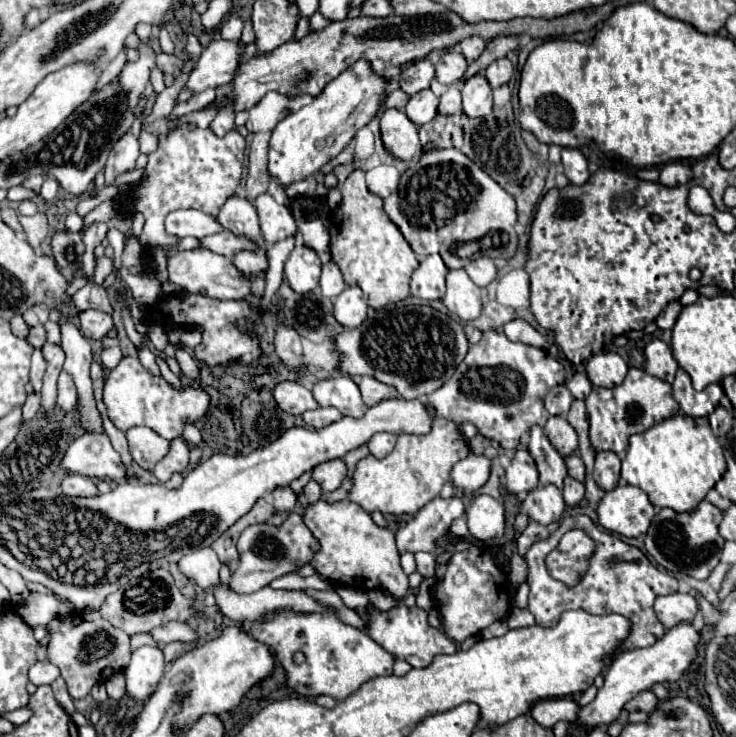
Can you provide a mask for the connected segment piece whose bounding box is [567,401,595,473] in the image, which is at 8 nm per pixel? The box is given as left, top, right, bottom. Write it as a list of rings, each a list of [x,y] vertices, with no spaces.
[[[575,401],[573,407],[569,409],[567,421],[571,423],[571,427],[577,431],[579,435],[579,451],[581,451],[581,459],[587,465],[587,471],[593,473],[593,459],[595,453],[591,451],[591,443],[589,443],[589,419],[587,419],[587,411],[585,411],[585,403],[583,401]]]

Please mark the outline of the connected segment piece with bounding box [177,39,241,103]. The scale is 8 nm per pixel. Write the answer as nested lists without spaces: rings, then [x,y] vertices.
[[[223,39],[211,41],[209,47],[203,49],[193,71],[189,73],[187,83],[181,87],[177,103],[185,103],[193,95],[209,87],[227,85],[233,79],[233,71],[237,71],[239,57],[241,57],[241,45]]]

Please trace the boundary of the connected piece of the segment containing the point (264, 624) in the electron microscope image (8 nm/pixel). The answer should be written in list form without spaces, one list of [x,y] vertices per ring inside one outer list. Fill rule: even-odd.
[[[293,609],[271,611],[261,619],[251,621],[249,635],[275,651],[285,669],[287,687],[303,697],[331,695],[337,701],[343,701],[357,691],[361,683],[379,675],[393,675],[395,655],[385,651],[365,631],[339,621],[333,613],[297,613]],[[295,651],[305,653],[303,665],[293,663]]]

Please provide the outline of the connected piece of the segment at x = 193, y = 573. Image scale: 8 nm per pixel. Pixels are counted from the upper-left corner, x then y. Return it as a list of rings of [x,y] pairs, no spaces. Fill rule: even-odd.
[[[199,547],[199,549],[189,551],[179,561],[179,569],[189,579],[193,579],[203,591],[209,591],[221,583],[219,581],[221,561],[217,559],[217,553],[211,547]]]

